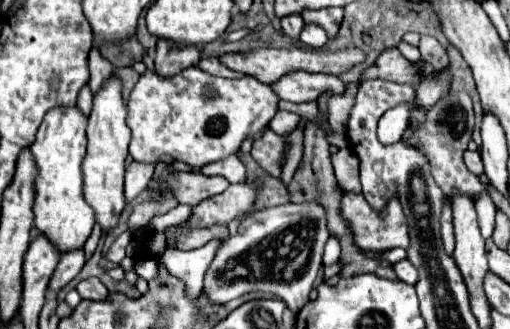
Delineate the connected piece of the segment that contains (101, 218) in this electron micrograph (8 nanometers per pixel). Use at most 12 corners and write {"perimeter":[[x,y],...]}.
{"perimeter":[[122,80],[94,94],[84,198],[102,230],[124,210]]}

